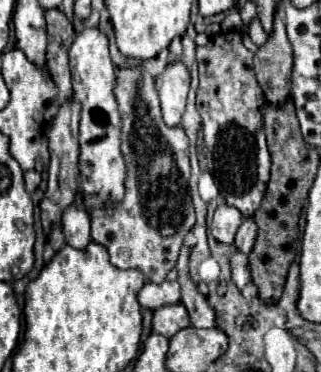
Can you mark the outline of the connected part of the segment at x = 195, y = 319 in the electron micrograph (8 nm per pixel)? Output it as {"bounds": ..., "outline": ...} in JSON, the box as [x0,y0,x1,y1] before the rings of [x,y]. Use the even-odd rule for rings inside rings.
{"bounds":[177,246,215,328],"outline":[[[183,246],[179,260],[177,260],[177,274],[179,274],[179,284],[181,284],[181,302],[189,312],[189,320],[193,328],[213,328],[215,326],[215,312],[207,304],[207,298],[197,290],[197,286],[189,278],[189,248]]]}

